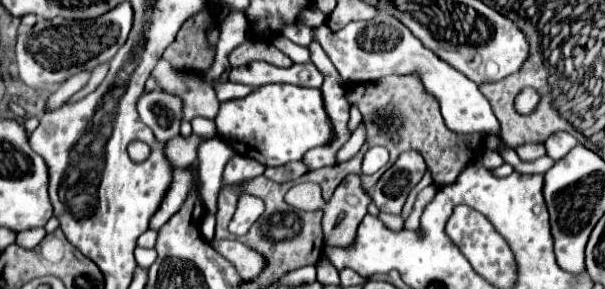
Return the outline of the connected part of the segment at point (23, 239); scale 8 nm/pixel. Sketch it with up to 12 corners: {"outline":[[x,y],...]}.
{"outline":[[43,227],[17,233],[17,243],[31,249],[43,237]]}

